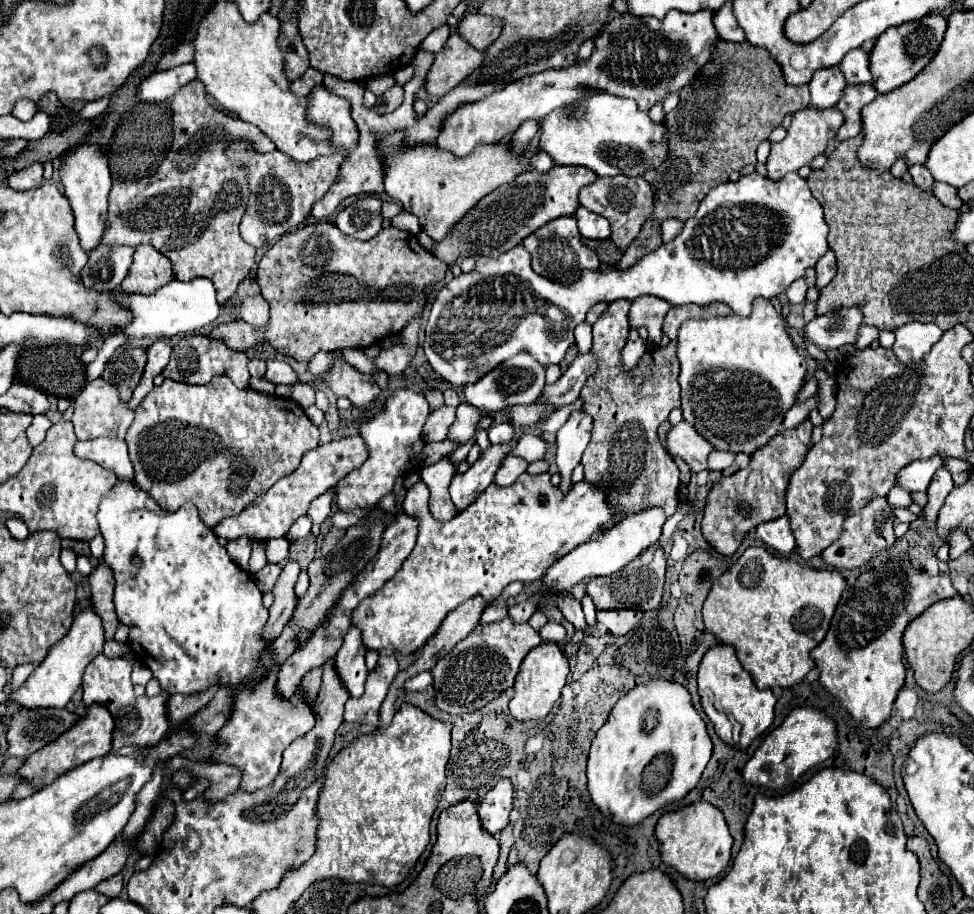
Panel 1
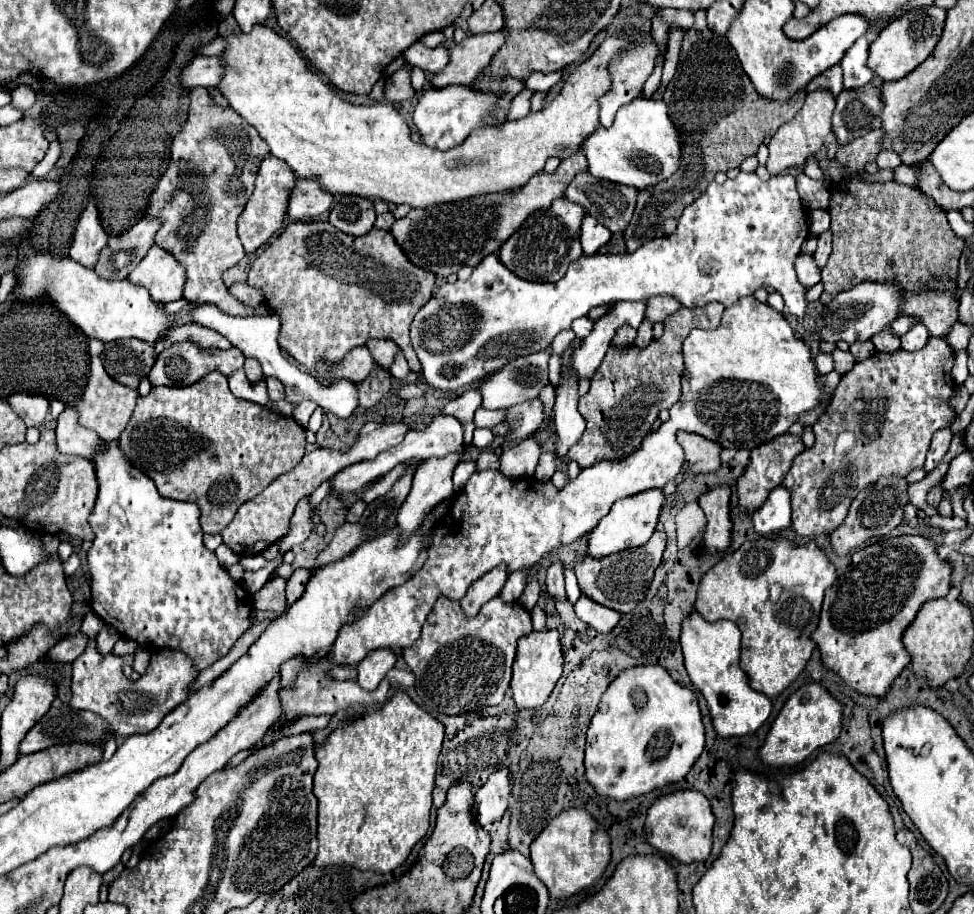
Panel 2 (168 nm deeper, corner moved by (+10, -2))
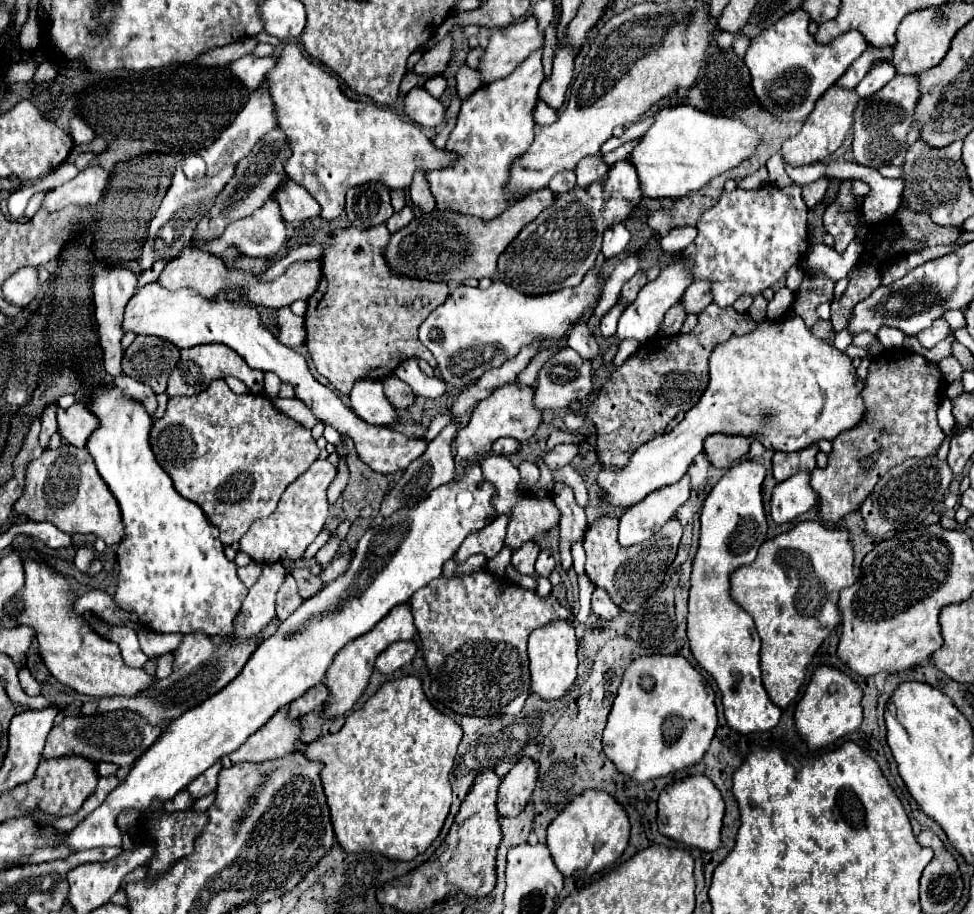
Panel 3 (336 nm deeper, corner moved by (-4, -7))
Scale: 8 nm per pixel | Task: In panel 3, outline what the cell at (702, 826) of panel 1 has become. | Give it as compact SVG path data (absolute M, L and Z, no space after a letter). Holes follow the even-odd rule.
M689 775L681 781L673 781L667 785L657 801L659 815L659 831L673 839L673 841L683 841L689 847L697 847L701 851L715 851L721 845L721 819L725 813L723 797L715 783L707 775Z

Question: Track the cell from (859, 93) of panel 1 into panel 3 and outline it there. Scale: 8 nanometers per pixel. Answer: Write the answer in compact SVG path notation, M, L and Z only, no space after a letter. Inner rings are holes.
M895 75L887 87L877 91L875 95L861 99L853 117L853 155L855 161L873 169L879 169L883 165L897 165L901 167L905 163L905 139L907 131L913 123L913 109L919 101L919 79L917 75Z

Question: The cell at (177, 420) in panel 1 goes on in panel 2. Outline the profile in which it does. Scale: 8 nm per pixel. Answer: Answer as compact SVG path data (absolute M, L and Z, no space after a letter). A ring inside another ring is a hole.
M211 372L191 386L155 386L147 396L139 396L119 448L155 482L163 498L195 502L201 510L201 530L219 534L243 502L301 462L305 430L291 416L233 396L227 378Z

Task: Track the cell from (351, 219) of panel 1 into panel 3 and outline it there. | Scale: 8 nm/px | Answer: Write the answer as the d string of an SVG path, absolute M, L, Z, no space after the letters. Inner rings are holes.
M367 181L347 191L345 213L357 227L383 225L391 215L393 207L389 201L389 187L381 181Z

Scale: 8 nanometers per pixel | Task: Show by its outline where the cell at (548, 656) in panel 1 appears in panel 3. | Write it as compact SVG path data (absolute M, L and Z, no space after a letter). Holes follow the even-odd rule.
M551 621L529 635L531 691L543 699L561 699L577 677L577 639L569 621Z

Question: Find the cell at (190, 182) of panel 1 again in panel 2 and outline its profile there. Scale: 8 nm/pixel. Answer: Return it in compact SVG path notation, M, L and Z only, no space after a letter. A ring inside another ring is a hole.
M193 88L189 92L189 112L183 122L183 128L179 134L171 140L171 158L165 174L161 176L155 192L151 194L145 218L155 218L161 222L159 232L155 234L155 244L167 250L183 268L187 274L187 282L183 288L183 298L191 302L211 302L217 308L221 308L225 314L233 316L251 316L259 314L265 316L265 306L259 306L257 310L243 308L225 288L223 284L223 272L227 272L231 266L235 266L239 260L245 258L245 250L237 238L237 218L243 212L255 184L257 166L261 158L269 154L269 146L259 138L257 132L231 108L217 106L205 88Z

